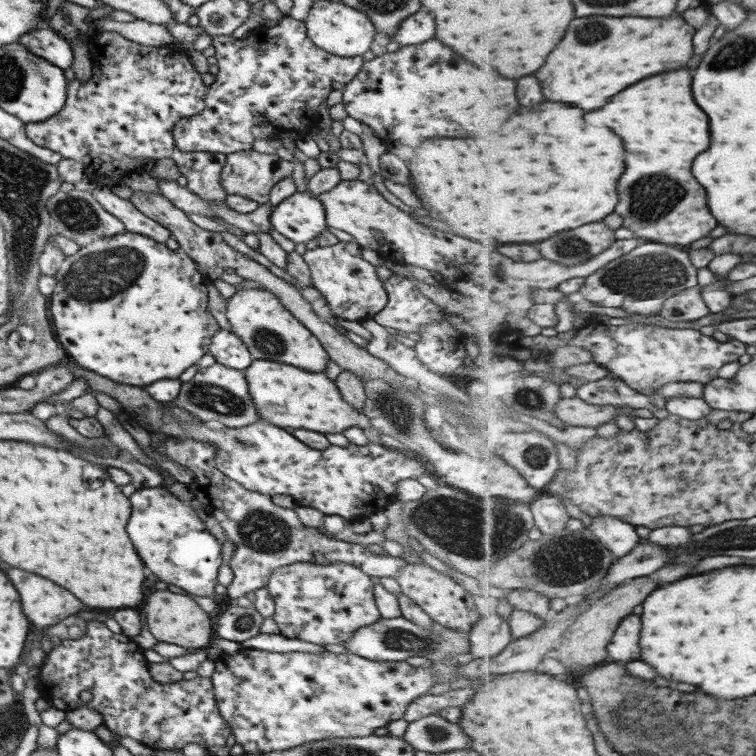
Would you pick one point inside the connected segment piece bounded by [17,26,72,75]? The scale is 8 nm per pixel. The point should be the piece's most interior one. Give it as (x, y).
(41, 42)

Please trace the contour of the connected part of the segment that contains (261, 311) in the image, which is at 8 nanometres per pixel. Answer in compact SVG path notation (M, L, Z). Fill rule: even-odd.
M236 289L226 300L225 316L230 324L230 331L236 334L247 347L255 360L272 360L302 368L307 372L324 372L329 360L321 343L311 334L308 328L296 321L296 318L281 304L271 292L263 289Z

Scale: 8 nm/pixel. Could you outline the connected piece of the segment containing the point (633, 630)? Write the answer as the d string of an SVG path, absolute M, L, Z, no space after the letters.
M631 614L619 624L617 632L614 632L608 647L611 661L627 663L639 660L641 656L639 638L641 638L641 618Z

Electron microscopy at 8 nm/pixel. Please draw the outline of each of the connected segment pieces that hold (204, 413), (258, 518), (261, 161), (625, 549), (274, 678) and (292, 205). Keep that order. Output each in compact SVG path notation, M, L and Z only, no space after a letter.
M213 363L199 370L191 378L191 382L183 382L177 398L171 404L191 414L199 422L214 420L227 428L239 428L260 422L259 414L255 412L255 406L251 404L243 371L227 368L219 363Z
M166 436L165 442L152 450L193 472L193 498L197 498L204 507L211 508L210 516L217 521L225 536L222 542L232 544L228 565L233 578L226 586L227 600L235 600L247 592L265 587L270 573L295 562L344 562L360 568L367 576L377 578L393 577L406 564L401 556L376 555L369 551L367 546L335 540L329 534L321 533L317 527L303 526L293 509L279 507L273 504L270 496L251 492L219 472L214 465L215 446L207 442L195 442L189 437L177 437L173 440Z
M253 149L232 152L226 155L225 164L219 174L219 184L227 195L239 195L261 205L268 201L270 188L292 174L292 167L292 163L281 160L276 153L260 153Z
M616 516L592 517L590 529L617 559L629 554L639 544L639 534L633 524L624 522Z
M242 648L235 654L221 654L214 660L214 671L210 676L212 689L214 692L215 702L219 714L223 717L225 723L230 728L230 732L234 734L237 744L241 745L244 753L266 753L271 751L282 751L288 748L299 746L299 744L311 741L330 739L331 737L358 737L371 735L371 732L381 726L386 726L391 720L402 718L407 704L417 696L423 696L427 690L436 684L436 678L433 678L431 668L413 668L404 661L398 662L380 662L371 661L352 655L351 653L331 653L329 651L318 652L286 652L279 654L276 652L265 652L264 650L255 650Z
M295 191L273 207L270 223L273 229L294 244L305 244L327 227L321 202L301 191Z

